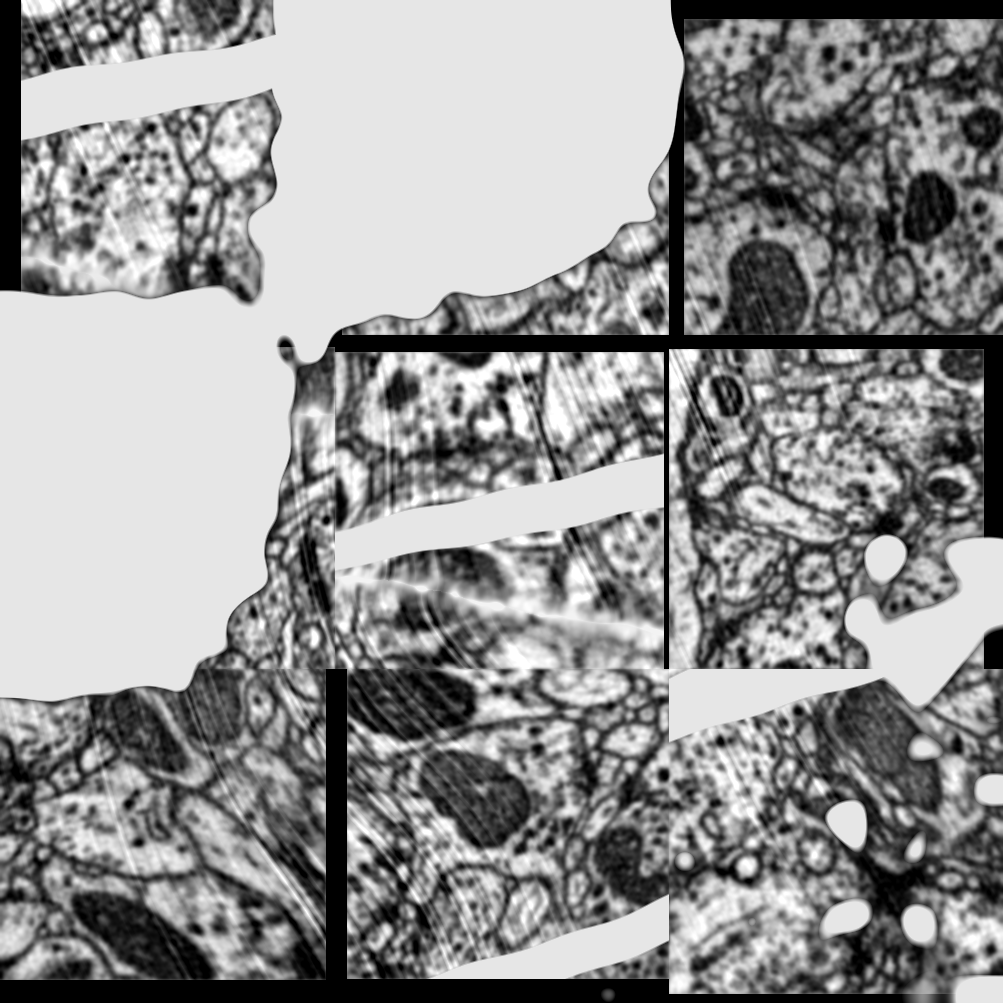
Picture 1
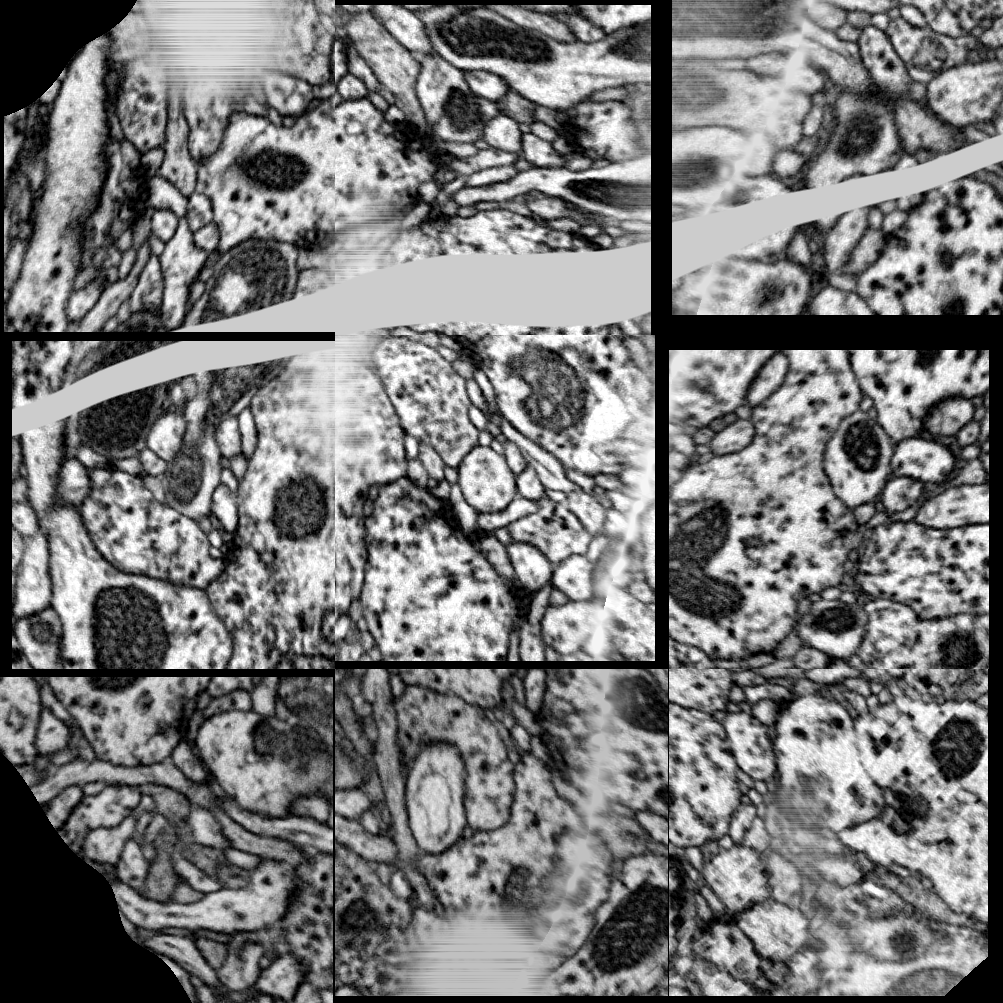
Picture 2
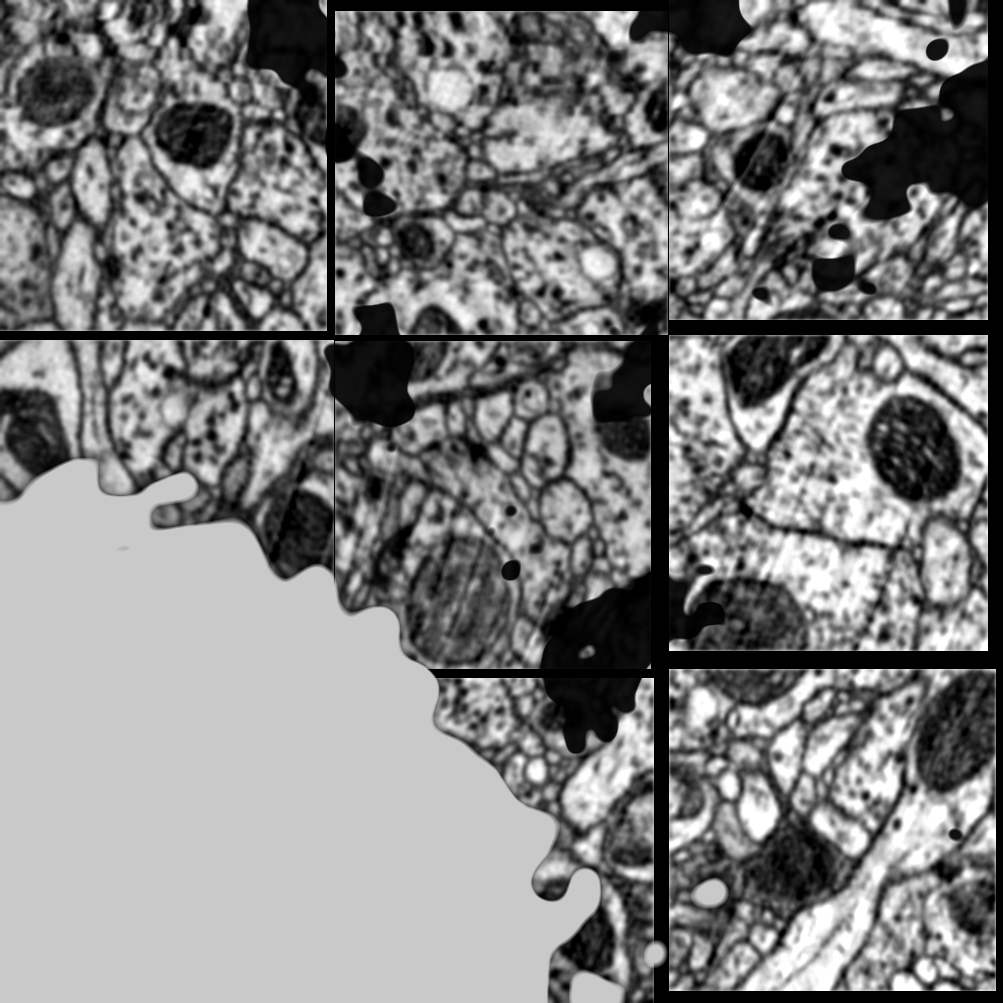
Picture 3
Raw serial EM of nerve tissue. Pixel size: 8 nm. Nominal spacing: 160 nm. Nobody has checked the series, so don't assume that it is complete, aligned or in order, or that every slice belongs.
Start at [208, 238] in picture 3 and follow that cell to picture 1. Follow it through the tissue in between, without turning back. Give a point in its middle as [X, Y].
[746, 565]

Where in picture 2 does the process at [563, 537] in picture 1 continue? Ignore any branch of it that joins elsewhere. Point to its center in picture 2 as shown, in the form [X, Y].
[841, 238]

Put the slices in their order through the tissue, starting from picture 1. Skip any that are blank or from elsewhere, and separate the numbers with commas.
1, 2, 3

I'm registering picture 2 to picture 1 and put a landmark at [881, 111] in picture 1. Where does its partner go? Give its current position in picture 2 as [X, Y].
[744, 753]

